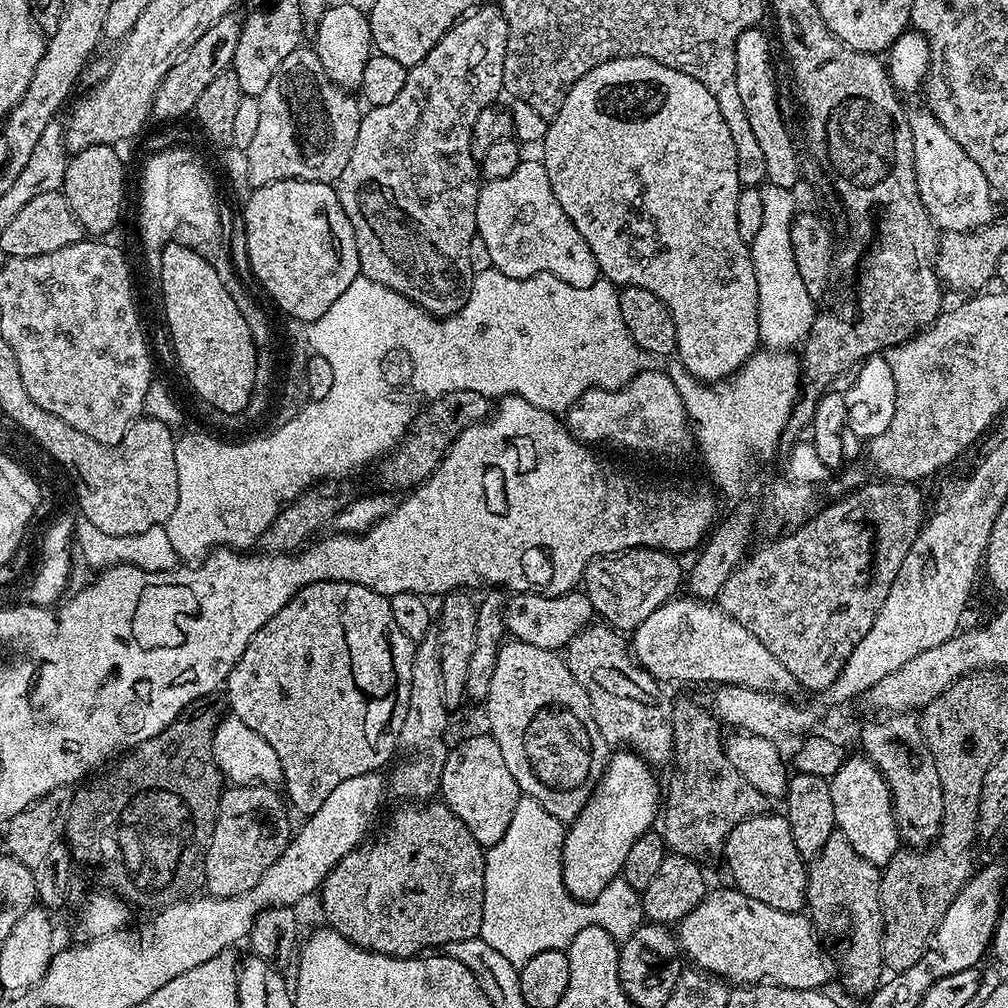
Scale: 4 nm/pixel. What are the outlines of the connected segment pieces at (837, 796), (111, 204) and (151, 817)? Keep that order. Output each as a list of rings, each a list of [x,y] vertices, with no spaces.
[[[863,754],[849,755],[841,768],[831,776],[830,783],[837,829],[846,842],[850,842],[850,846],[854,846],[854,850],[866,858],[866,862],[887,866],[890,858],[900,851],[902,841],[892,809],[892,791],[878,766]]]
[[[111,144],[90,146],[75,153],[66,166],[66,178],[62,189],[70,210],[78,218],[81,229],[89,237],[100,238],[120,220],[124,212],[124,160]]]
[[[197,702],[185,708],[183,712],[176,715],[176,720],[174,722],[170,722],[170,726],[166,726],[161,732],[154,734],[154,738],[146,738],[146,742],[142,742],[136,748],[123,753],[107,771],[100,774],[105,774],[105,776],[97,775],[95,778],[92,778],[97,778],[97,780],[89,779],[87,783],[80,786],[85,786],[85,788],[77,787],[72,793],[70,818],[68,819],[68,825],[66,826],[64,834],[68,849],[72,851],[73,861],[80,863],[81,860],[86,867],[96,868],[97,878],[104,883],[101,885],[103,885],[105,889],[111,890],[129,905],[135,906],[135,904],[137,904],[140,908],[159,910],[169,904],[176,903],[178,900],[191,897],[193,893],[197,891],[195,888],[197,887],[199,889],[204,883],[206,850],[208,849],[208,843],[210,842],[212,831],[214,830],[220,794],[226,787],[226,777],[224,773],[221,772],[218,762],[214,762],[214,750],[212,749],[214,734],[222,719],[222,711],[220,712],[218,705],[208,703],[212,702]]]

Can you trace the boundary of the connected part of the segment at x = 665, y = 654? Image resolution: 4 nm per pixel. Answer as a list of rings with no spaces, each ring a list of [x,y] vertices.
[[[673,598],[668,600],[646,622],[642,622],[631,633],[630,651],[654,679],[661,682],[677,680],[680,684],[708,684],[712,686],[732,685],[734,687],[748,687],[750,690],[762,691],[768,695],[782,697],[795,697],[798,685],[794,674],[758,642],[758,638],[752,633],[749,625],[737,620],[731,612],[724,612],[715,603],[691,598],[692,600],[680,600]]]

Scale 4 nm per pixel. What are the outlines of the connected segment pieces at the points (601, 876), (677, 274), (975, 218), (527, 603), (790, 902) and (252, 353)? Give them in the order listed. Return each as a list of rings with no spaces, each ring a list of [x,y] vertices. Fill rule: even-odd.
[[[616,750],[611,753],[596,791],[564,834],[564,885],[575,900],[596,900],[609,882],[623,873],[630,846],[634,846],[642,834],[653,831],[655,824],[652,823],[655,820],[657,823],[662,808],[662,784],[656,781],[655,775],[652,765],[647,764],[639,752]]]
[[[641,56],[614,58],[610,62],[602,62],[602,66],[594,66],[594,70],[582,74],[582,78],[574,82],[562,102],[562,110],[558,110],[558,114],[548,121],[548,129],[542,141],[543,148],[542,163],[550,178],[550,190],[554,190],[558,206],[566,210],[566,218],[574,222],[574,230],[578,230],[578,234],[586,238],[586,246],[590,246],[594,254],[601,277],[625,288],[642,286],[642,290],[650,290],[650,294],[658,294],[658,298],[662,298],[674,318],[675,355],[680,356],[684,363],[681,364],[683,371],[689,372],[701,382],[729,379],[761,347],[758,278],[754,278],[750,246],[742,242],[742,234],[738,234],[738,194],[742,187],[738,178],[738,158],[734,150],[734,138],[730,138],[730,129],[726,126],[726,118],[722,118],[722,110],[718,110],[714,94],[710,94],[710,90],[706,90],[706,86],[702,86],[698,78],[690,78],[690,74],[662,66],[662,62]]]
[[[920,106],[916,113],[913,111],[908,125],[914,142],[914,174],[918,194],[937,229],[974,232],[993,223],[997,219],[997,201],[982,166],[978,166],[978,162],[974,162],[974,158],[970,158],[970,154],[966,154],[966,150],[962,150],[950,134],[946,134],[946,126],[942,126],[942,122],[938,122],[927,107]]]
[[[573,590],[561,596],[517,592],[507,597],[504,606],[504,630],[511,639],[553,650],[567,649],[569,642],[593,620],[592,603],[583,590]]]
[[[761,814],[746,818],[730,830],[724,844],[723,859],[728,859],[731,883],[758,902],[774,906],[774,910],[800,912],[808,898],[808,869],[804,857],[798,854],[794,834],[790,834],[787,815]]]
[[[166,246],[158,257],[160,263],[160,296],[164,299],[164,320],[168,323],[168,332],[172,335],[172,348],[176,351],[176,360],[188,379],[188,384],[209,404],[220,412],[240,414],[247,404],[254,400],[252,387],[256,384],[256,357],[258,351],[242,318],[242,310],[232,306],[228,292],[216,280],[216,272],[208,268],[208,263],[184,248]]]

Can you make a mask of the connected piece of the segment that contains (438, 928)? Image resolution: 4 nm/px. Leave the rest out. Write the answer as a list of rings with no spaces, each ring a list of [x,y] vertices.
[[[424,802],[419,806],[400,806],[392,816],[392,821],[388,824],[388,829],[384,832],[384,840],[377,844],[365,842],[356,848],[330,874],[324,879],[322,887],[319,889],[318,897],[324,903],[324,916],[327,927],[332,931],[342,934],[350,943],[357,944],[359,948],[366,948],[369,952],[377,952],[383,956],[419,956],[429,950],[439,949],[450,942],[462,942],[480,935],[482,926],[482,902],[484,901],[484,854],[485,849],[466,830],[462,818],[458,818],[442,802]]]

